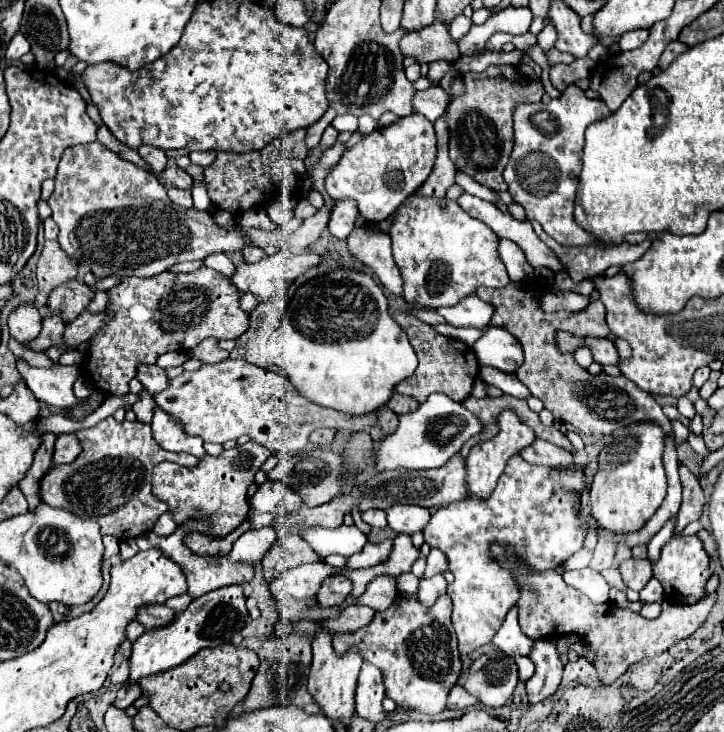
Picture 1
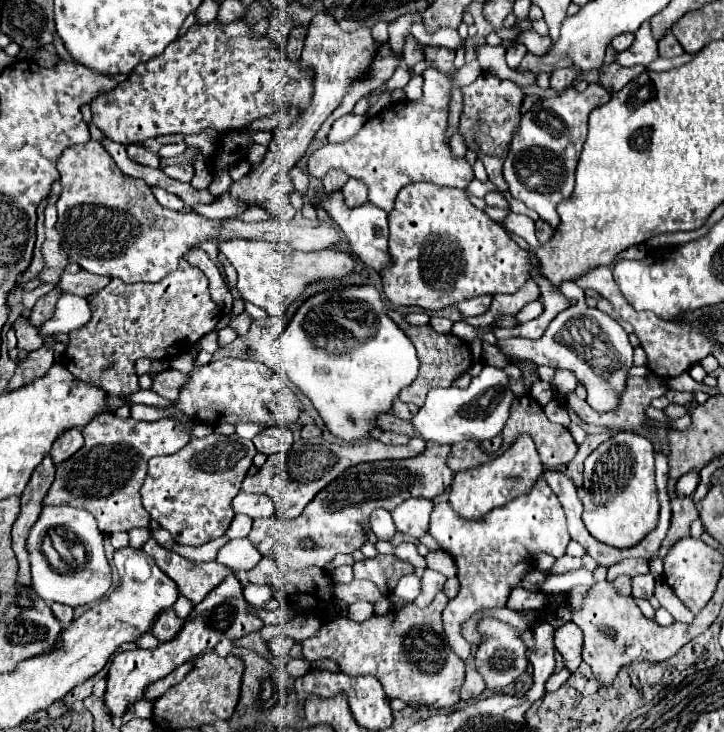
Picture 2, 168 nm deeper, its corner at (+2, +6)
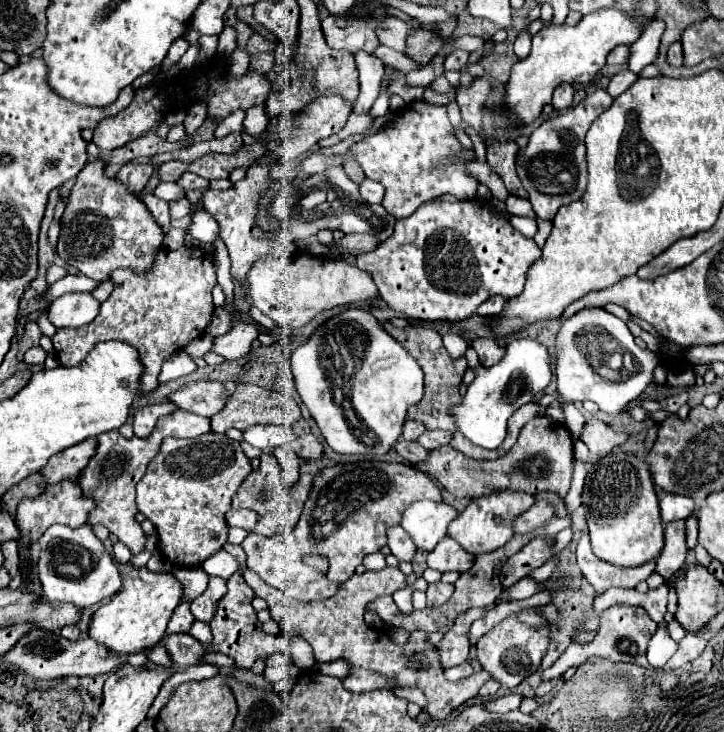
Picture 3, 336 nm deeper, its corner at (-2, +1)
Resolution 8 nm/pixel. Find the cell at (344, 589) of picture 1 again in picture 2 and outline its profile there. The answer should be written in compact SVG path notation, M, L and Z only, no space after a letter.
M353 580L349 584L335 584L333 586L333 596L347 602L347 604L353 604L357 600L367 600L367 602L373 604L381 598L381 592L369 580Z

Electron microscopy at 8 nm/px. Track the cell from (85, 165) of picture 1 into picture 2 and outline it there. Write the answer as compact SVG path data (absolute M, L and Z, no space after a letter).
M101 142L75 144L65 148L57 160L59 182L63 192L57 200L57 232L61 234L63 252L75 260L83 270L121 278L127 284L159 282L173 272L185 254L205 240L269 240L283 242L295 250L311 252L335 246L337 232L331 226L293 226L277 220L269 222L243 222L237 218L209 220L191 210L171 212L157 204L153 190L143 180L135 180L119 172L113 158Z

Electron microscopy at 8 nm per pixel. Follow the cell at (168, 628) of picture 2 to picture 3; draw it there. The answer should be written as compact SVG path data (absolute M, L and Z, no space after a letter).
M175 633L175 635L167 635L163 639L165 649L169 651L173 663L177 667L189 667L189 665L199 665L203 661L205 649L203 645L193 639L187 633Z

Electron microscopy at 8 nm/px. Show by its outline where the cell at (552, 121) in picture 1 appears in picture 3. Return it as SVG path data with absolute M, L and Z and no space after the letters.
M597 89L585 97L577 107L567 113L557 113L543 121L529 137L529 145L517 155L517 175L529 193L529 201L539 219L553 219L557 209L583 197L587 185L587 161L585 161L585 135L591 123L613 103L613 97Z

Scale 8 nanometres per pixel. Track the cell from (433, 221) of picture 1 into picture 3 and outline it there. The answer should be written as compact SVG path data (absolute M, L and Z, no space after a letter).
M429 201L423 203L413 215L395 223L395 233L379 245L379 249L361 255L333 251L331 259L345 259L349 265L367 271L383 301L397 313L405 313L419 321L463 321L475 315L477 307L491 295L515 297L523 291L527 269L541 255L533 239L523 237L513 225L501 217L489 201Z

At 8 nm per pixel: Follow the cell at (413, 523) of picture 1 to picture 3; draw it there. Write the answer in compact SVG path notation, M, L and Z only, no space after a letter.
M415 501L403 513L401 527L411 535L419 549L431 551L447 535L447 527L457 515L459 511L447 503Z

